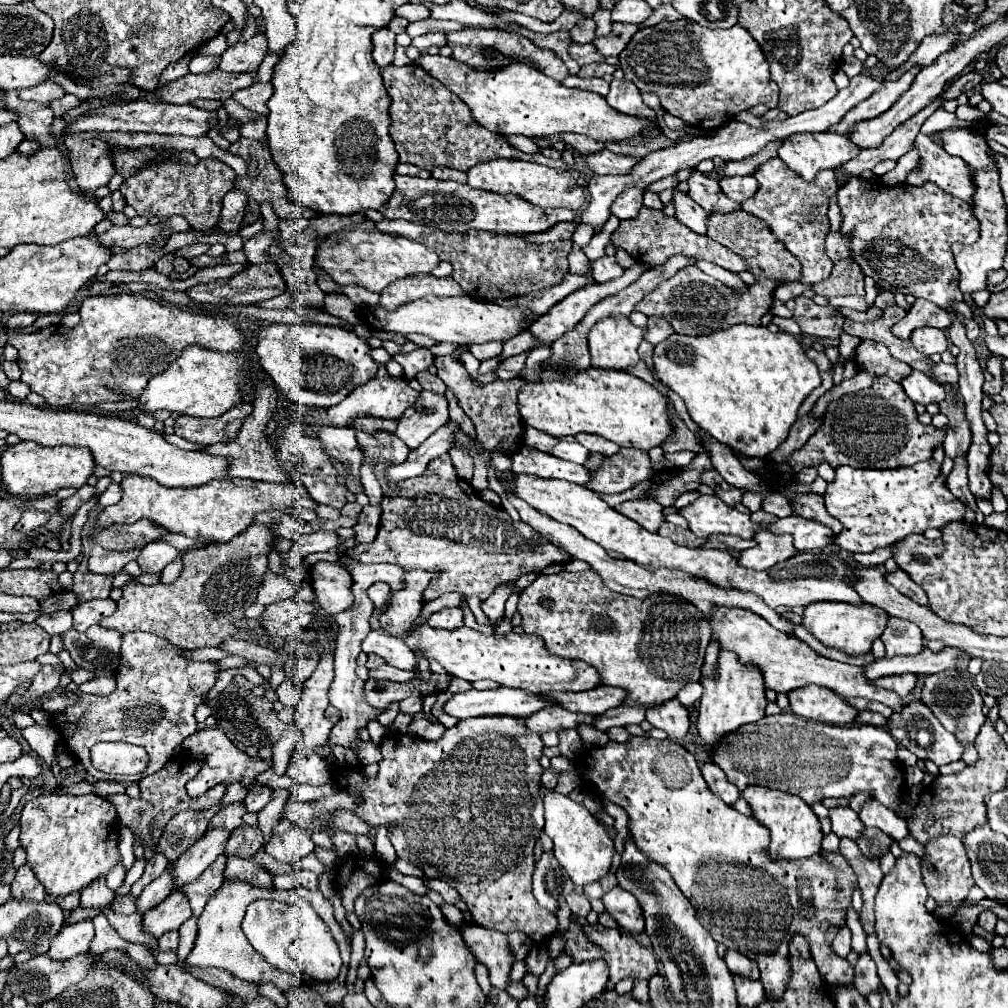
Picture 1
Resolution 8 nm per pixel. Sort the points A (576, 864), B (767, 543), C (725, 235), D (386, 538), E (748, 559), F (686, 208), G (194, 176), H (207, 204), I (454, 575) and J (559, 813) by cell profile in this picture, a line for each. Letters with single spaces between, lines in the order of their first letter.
A J
B E
C
D I
F
G H

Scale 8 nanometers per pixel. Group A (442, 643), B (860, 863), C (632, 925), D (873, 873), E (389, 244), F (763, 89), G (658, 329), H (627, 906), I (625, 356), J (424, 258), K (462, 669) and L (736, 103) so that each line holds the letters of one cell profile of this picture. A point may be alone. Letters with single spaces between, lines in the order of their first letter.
A K
B D
C H
E J
F L
G
I

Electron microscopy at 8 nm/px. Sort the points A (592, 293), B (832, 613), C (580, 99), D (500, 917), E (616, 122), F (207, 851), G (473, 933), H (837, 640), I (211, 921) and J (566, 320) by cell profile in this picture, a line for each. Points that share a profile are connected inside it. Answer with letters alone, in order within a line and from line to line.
A J
B H
C E
D
F
G
I

